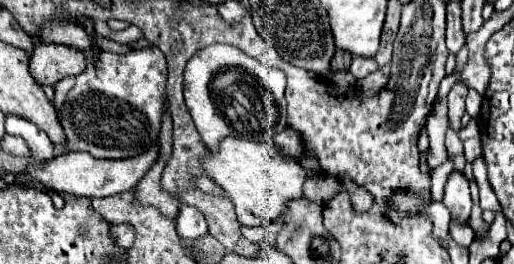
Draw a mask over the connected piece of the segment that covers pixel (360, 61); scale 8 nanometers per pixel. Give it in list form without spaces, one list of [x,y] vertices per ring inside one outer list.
[[[354,57],[352,65],[350,65],[350,71],[356,79],[364,79],[368,73],[372,73],[376,69],[378,69],[378,63],[374,57]]]

